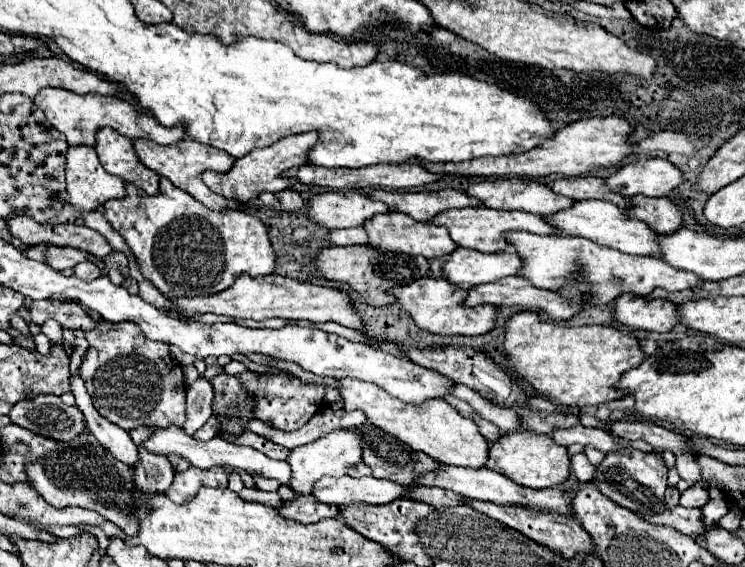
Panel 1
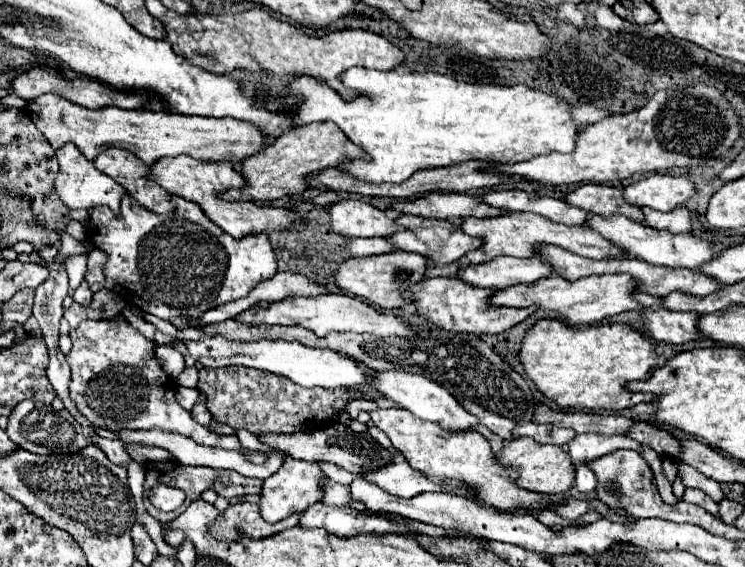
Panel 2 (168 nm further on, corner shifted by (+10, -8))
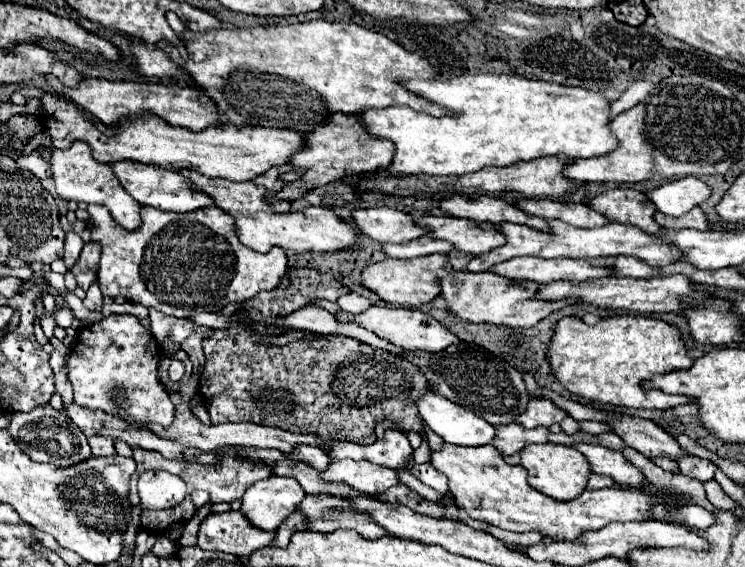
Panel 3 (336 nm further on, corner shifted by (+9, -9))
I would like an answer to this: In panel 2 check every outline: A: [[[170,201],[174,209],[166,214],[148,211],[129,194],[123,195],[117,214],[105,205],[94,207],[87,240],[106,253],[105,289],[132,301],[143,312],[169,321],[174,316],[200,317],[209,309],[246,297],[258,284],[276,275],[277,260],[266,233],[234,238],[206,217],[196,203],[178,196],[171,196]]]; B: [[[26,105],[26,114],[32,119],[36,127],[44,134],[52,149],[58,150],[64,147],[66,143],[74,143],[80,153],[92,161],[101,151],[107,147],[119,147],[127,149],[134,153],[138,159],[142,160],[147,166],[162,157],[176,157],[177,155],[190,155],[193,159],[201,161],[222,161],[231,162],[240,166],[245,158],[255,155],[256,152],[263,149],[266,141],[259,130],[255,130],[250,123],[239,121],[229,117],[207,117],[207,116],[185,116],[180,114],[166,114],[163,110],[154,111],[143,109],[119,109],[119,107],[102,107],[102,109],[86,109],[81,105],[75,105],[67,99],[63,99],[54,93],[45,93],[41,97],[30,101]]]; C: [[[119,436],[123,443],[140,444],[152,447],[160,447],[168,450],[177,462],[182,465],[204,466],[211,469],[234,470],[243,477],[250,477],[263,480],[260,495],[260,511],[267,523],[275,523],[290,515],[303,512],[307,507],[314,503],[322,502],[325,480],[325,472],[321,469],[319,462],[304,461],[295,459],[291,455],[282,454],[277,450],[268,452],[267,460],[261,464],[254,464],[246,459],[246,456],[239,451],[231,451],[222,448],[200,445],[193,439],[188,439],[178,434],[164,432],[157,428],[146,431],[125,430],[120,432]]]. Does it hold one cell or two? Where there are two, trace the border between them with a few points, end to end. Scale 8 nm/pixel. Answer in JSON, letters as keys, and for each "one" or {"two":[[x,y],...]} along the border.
{"A":"one","B":"one","C":{"two":[[284,454],[279,467],[262,479]]}}

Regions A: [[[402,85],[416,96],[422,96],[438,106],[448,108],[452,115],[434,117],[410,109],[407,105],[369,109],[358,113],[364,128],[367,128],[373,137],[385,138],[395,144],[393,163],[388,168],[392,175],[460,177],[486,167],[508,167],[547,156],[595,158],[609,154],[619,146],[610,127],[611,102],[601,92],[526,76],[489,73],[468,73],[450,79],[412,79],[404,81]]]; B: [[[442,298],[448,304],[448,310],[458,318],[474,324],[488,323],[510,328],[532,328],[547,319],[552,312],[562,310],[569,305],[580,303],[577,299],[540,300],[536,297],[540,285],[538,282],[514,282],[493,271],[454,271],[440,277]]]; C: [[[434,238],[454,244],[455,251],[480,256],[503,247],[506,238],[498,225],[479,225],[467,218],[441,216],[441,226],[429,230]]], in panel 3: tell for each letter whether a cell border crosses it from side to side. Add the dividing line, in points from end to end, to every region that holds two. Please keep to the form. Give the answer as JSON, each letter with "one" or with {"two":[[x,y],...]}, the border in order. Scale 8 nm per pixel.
{"A":"one","B":"one","C":"one"}

